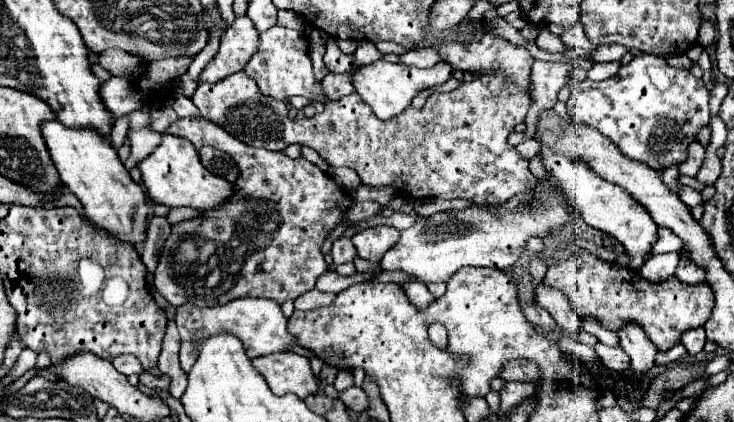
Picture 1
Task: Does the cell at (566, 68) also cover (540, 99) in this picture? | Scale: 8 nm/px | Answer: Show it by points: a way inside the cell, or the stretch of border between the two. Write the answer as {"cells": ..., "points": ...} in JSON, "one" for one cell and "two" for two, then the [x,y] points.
{"cells":"one","points":[[541,84]]}

